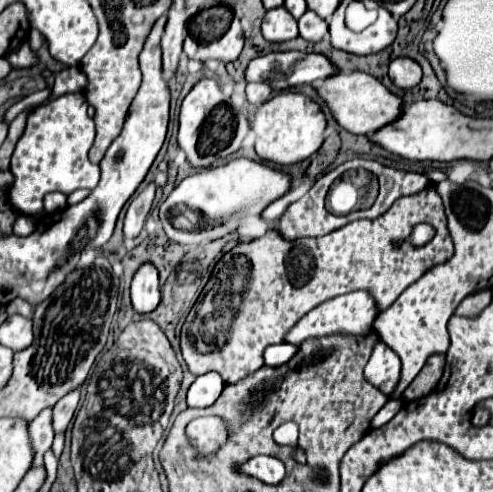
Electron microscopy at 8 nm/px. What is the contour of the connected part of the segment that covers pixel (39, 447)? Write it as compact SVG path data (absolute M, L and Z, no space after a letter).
M52 409L42 411L34 421L30 421L28 431L30 431L30 445L34 447L34 465L32 467L44 467L44 453L50 449L54 433L52 433Z

